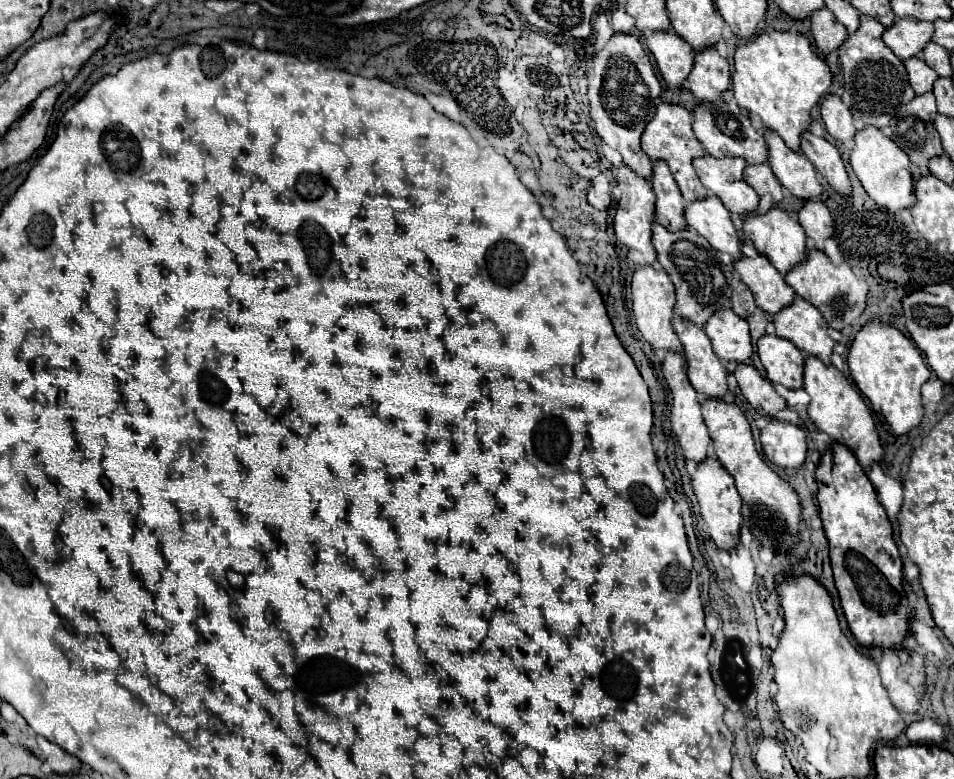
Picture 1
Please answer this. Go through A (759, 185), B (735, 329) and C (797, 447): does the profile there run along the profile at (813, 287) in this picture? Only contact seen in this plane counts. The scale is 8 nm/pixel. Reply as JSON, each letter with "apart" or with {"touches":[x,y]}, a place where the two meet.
{"A":"apart","B":"apart","C":"apart"}

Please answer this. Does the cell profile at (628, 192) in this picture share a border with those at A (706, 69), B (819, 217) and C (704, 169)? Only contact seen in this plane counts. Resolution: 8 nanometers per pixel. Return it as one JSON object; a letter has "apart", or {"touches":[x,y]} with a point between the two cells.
{"A":"apart","B":"apart","C":"apart"}

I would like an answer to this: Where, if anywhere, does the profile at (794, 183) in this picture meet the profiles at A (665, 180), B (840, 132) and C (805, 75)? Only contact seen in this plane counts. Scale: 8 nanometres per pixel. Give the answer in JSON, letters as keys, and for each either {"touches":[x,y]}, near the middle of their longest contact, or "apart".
{"A":"apart","B":"apart","C":{"touches":[783,140]}}

